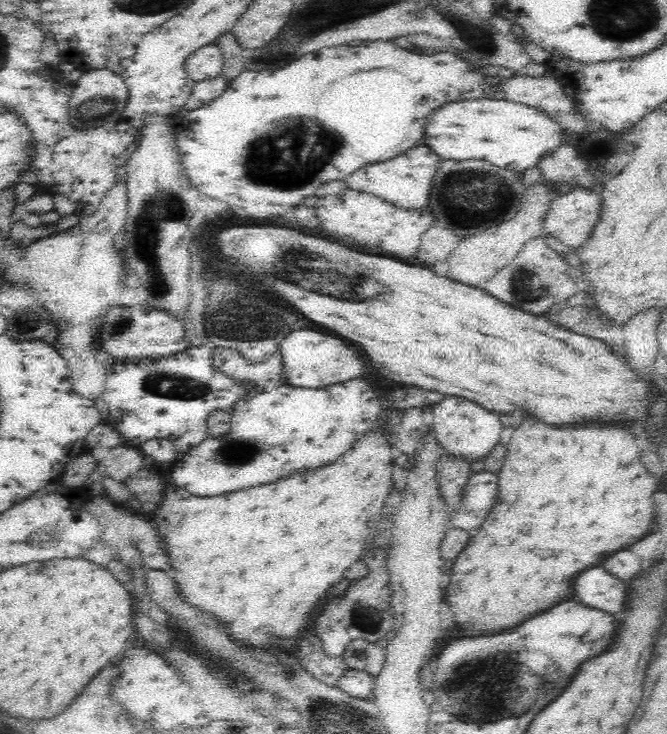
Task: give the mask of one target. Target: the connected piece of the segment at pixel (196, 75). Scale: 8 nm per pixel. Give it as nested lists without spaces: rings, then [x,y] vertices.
[[[215,43],[195,50],[185,60],[185,73],[195,83],[210,80],[222,74],[224,57]]]

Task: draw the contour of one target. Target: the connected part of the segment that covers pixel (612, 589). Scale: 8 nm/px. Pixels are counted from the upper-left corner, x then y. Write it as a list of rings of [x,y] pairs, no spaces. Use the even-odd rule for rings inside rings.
[[[602,566],[582,572],[574,580],[574,594],[586,606],[618,614],[626,604],[628,584],[608,574]]]

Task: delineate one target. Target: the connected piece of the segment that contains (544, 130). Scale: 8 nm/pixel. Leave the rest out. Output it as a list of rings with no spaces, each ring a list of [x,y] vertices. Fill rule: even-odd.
[[[466,100],[466,102],[454,102],[446,104],[436,110],[426,120],[426,145],[430,146],[442,160],[486,160],[498,168],[508,168],[516,172],[524,172],[528,168],[534,168],[546,154],[552,154],[550,150],[562,146],[562,144],[582,143],[582,140],[574,140],[566,136],[558,122],[548,118],[544,112],[514,104],[508,100]]]

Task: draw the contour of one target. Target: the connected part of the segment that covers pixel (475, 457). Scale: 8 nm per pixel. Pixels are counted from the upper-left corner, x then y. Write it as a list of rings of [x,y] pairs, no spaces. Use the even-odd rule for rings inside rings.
[[[446,395],[434,402],[431,428],[440,448],[445,453],[463,458],[471,464],[476,464],[476,462],[480,464],[482,460],[490,460],[494,454],[500,454],[500,452],[496,452],[502,446],[502,444],[498,444],[500,432],[502,432],[502,424],[498,420],[498,416],[466,398]]]

